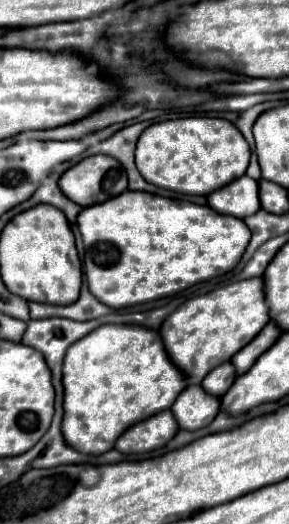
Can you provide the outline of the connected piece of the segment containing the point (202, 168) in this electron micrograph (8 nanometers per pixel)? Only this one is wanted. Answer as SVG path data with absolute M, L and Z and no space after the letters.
M189 117L189 119L163 121L163 123L155 123L147 127L141 133L137 141L135 159L137 159L137 169L145 177L145 181L157 187L165 187L165 189L187 193L187 195L209 195L229 185L231 181L239 179L245 173L249 165L251 149L245 137L239 133L239 129L227 119L225 121L203 121L203 119L211 119L211 117Z

